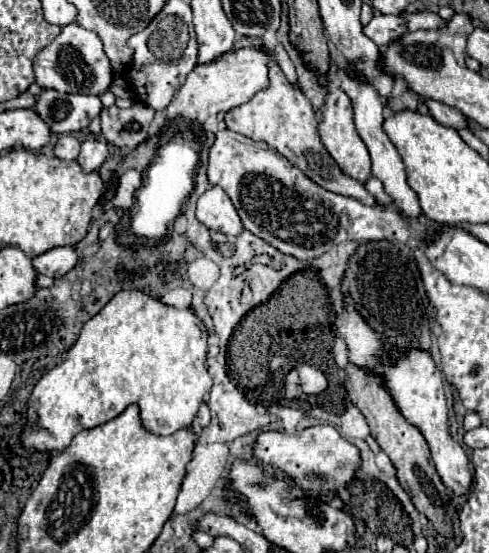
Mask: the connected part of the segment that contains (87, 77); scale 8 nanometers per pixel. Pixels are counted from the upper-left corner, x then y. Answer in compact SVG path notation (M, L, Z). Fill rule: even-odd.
M76 22L64 26L60 36L56 36L44 50L36 54L34 74L36 74L36 84L40 88L54 88L58 92L78 92L78 94L98 96L112 84L110 60L102 50L98 34L78 26Z

